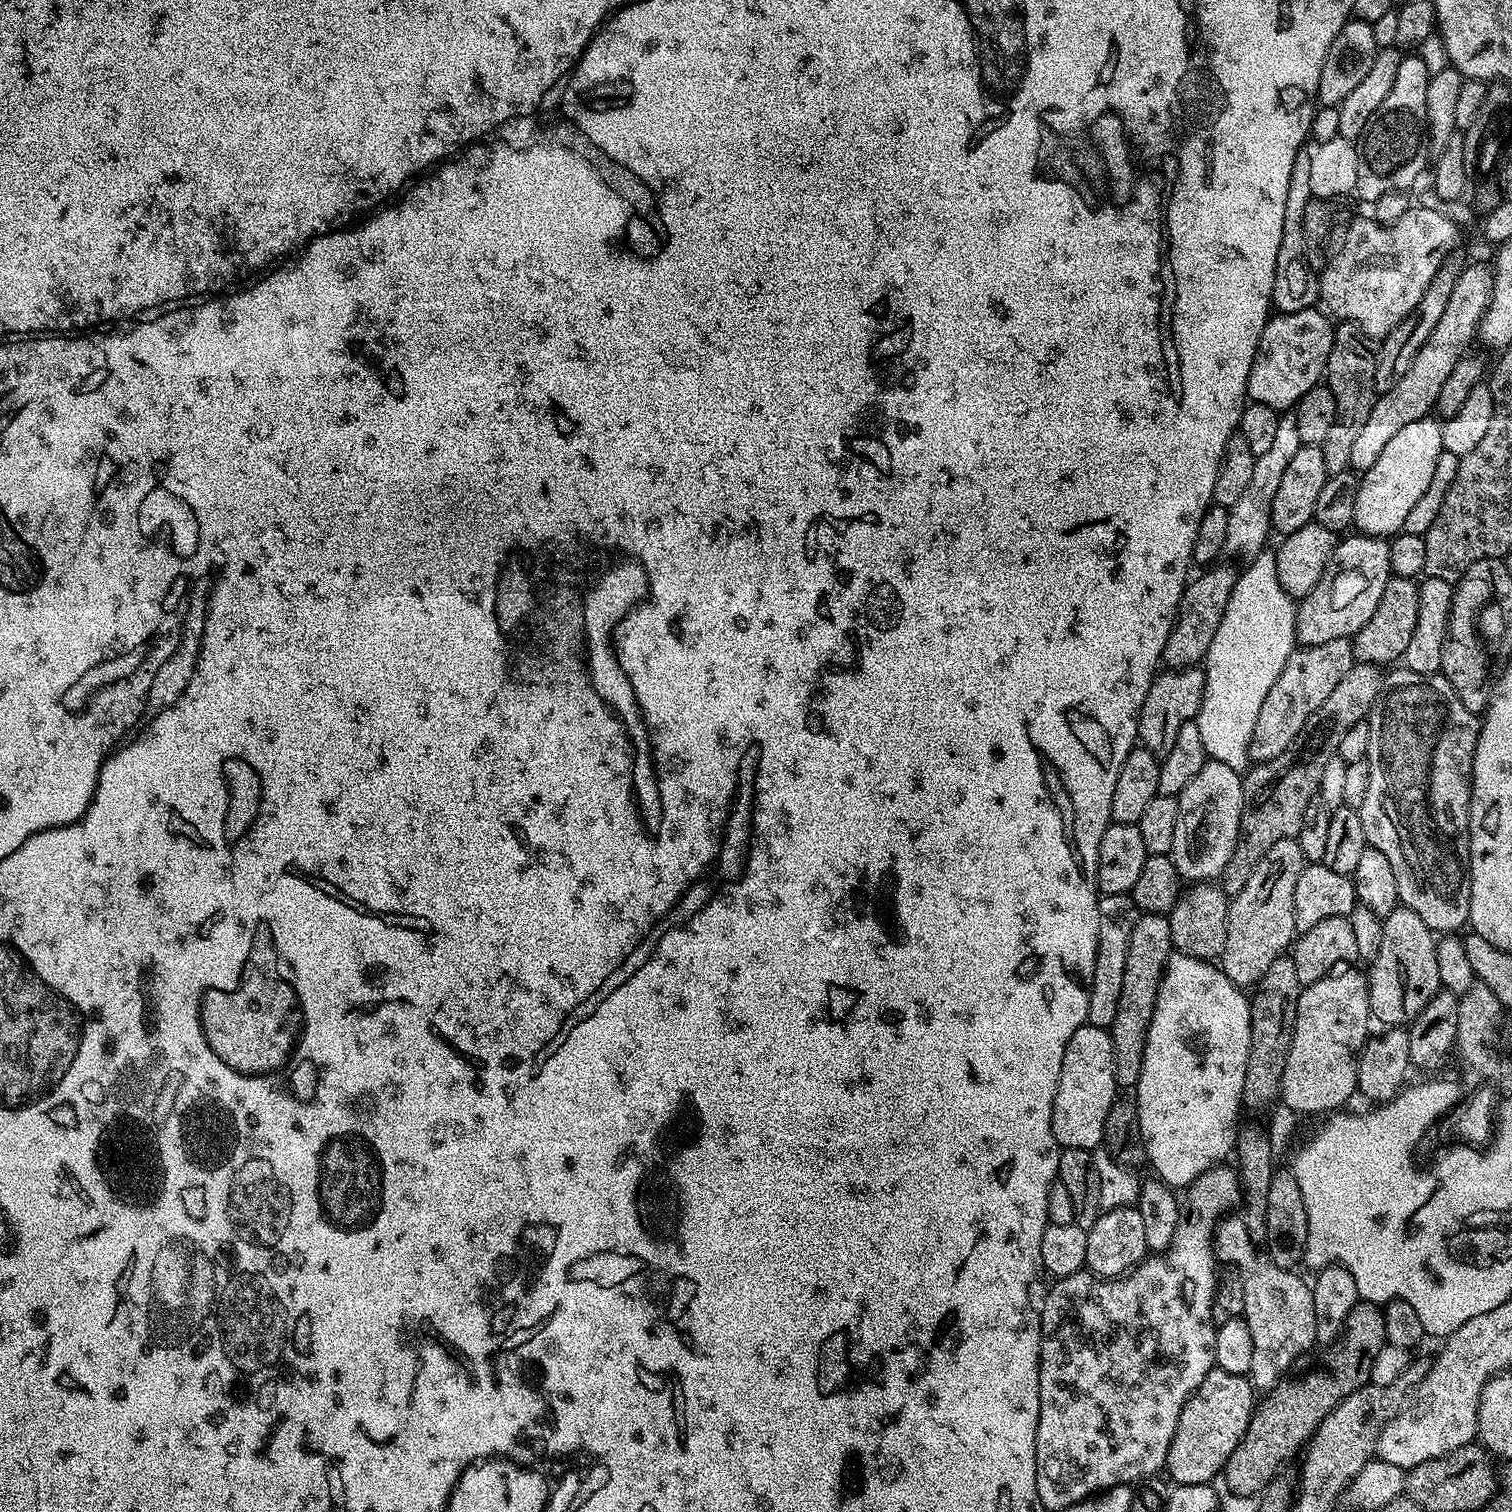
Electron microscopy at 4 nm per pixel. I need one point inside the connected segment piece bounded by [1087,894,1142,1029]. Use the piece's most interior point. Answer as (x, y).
(1117, 913)

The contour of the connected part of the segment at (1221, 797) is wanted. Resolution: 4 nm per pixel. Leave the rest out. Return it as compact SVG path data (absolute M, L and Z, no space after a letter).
M1208 759L1178 797L1178 826L1174 826L1174 846L1170 855L1181 881L1216 882L1223 877L1230 858L1236 852L1236 843L1240 840L1240 819L1245 807L1241 773L1230 770L1226 762Z

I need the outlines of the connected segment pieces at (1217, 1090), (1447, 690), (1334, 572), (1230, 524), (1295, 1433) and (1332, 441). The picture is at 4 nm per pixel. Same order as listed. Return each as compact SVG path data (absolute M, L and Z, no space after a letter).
M1173 954L1168 958L1168 966L1164 970L1164 976L1160 979L1158 998L1154 1006L1154 1018L1150 1018L1150 1030L1146 1034L1146 1054L1142 1054L1142 1074L1138 1078L1134 1089L1134 1103L1138 1114L1138 1126L1142 1130L1142 1142L1146 1146L1148 1164L1153 1168L1155 1175L1163 1180L1173 1190L1187 1189L1189 1184L1199 1178L1206 1170L1223 1165L1224 1160L1233 1155L1236 1146L1236 1133L1238 1123L1236 1119L1242 1113L1242 1090L1246 1082L1246 1062L1250 1054L1250 1018L1252 1006L1245 989L1240 988L1215 963L1199 960L1193 956Z
M1403 666L1384 676L1380 697L1366 721L1370 746L1366 757L1370 766L1370 786L1359 814L1368 847L1382 850L1398 882L1398 898L1403 907L1414 910L1434 934L1456 934L1469 923L1470 882L1468 881L1468 815L1472 793L1472 763L1478 746L1481 717L1462 706L1443 674L1427 676Z
M1363 534L1345 535L1337 543L1322 578L1318 578L1318 586L1296 605L1297 645L1309 648L1322 646L1322 642L1334 642L1334 638L1356 636L1358 630L1370 622L1382 598L1382 590L1386 590L1386 582L1393 575L1387 539Z
M1281 415L1278 422L1278 435L1274 437L1270 450L1266 450L1266 454L1258 456L1254 462L1254 474L1250 478L1250 486L1246 486L1246 494L1242 494L1242 498L1238 498L1238 502L1234 502L1234 506L1228 509L1225 553L1241 552L1244 558L1251 558L1265 551L1267 544L1264 543L1267 542L1272 532L1270 506L1274 506L1274 493L1278 491L1278 485L1282 482L1282 474L1285 473L1286 466L1290 466L1294 454L1298 454L1300 445L1295 415Z
M1361 1302L1350 1310L1350 1314L1344 1322L1343 1331L1340 1339L1336 1341L1331 1349L1332 1357L1328 1360L1328 1372L1312 1372L1305 1380L1292 1380L1285 1378L1263 1397L1264 1401L1257 1403L1252 1410L1252 1417L1248 1423L1246 1434L1242 1442L1230 1454L1222 1473L1222 1480L1228 1483L1228 1492L1234 1496L1255 1496L1259 1497L1264 1489L1281 1475L1280 1467L1291 1458L1292 1455L1299 1453L1307 1445L1316 1433L1316 1428L1340 1405L1344 1397L1354 1394L1362 1385L1369 1383L1372 1378L1372 1367L1374 1358L1378 1358L1378 1350L1382 1350L1386 1343L1386 1322L1381 1305Z
M1340 322L1335 325L1326 369L1326 383L1334 394L1336 421L1334 426L1330 426L1330 434L1326 434L1320 444L1329 476L1349 471L1350 449L1354 446L1356 435L1362 430L1366 418L1370 418L1370 410L1378 395L1374 382L1376 353L1373 337L1366 335L1357 324Z

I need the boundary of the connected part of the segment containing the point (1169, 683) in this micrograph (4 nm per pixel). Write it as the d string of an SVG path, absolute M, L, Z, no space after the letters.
M1200 666L1164 670L1152 681L1146 694L1146 702L1142 702L1142 710L1138 717L1138 740L1143 747L1149 748L1157 758L1170 754L1174 746L1174 738L1178 738L1178 730L1186 722L1196 719L1202 706L1204 693L1204 669Z

